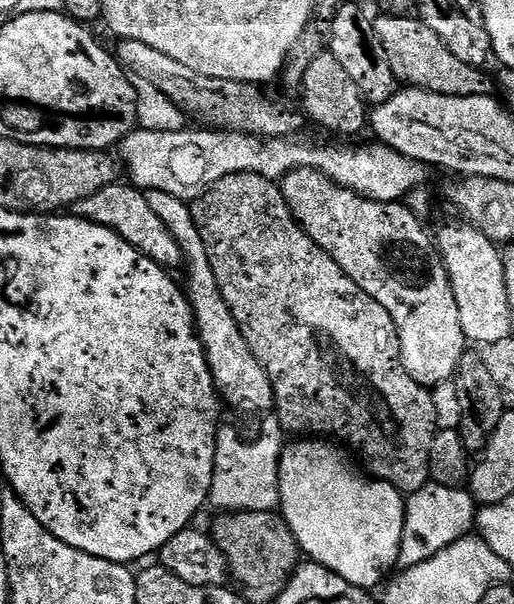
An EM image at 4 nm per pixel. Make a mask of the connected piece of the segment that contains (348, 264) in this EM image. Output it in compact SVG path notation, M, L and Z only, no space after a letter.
M301 167L288 173L280 180L282 196L294 214L294 219L392 317L396 325L396 333L400 337L400 353L402 364L422 387L431 389L439 383L453 380L463 355L467 354L468 341L464 337L464 329L460 329L460 309L456 309L456 297L452 293L452 281L448 277L448 269L444 265L442 255L438 251L435 240L426 232L423 220L410 210L405 202L381 203L375 199L365 199L347 187L333 183L324 173L311 167Z

